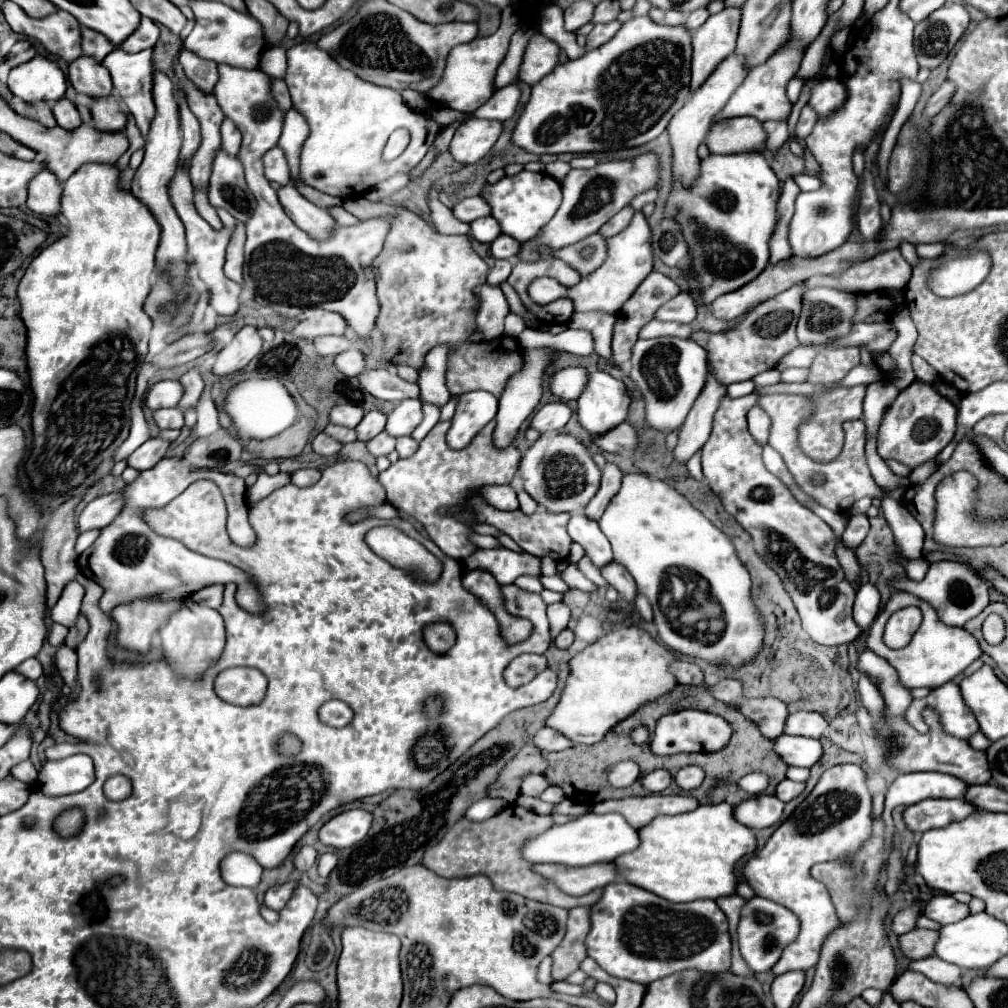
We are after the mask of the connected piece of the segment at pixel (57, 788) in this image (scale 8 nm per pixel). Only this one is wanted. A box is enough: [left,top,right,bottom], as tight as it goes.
[38,755,94,795]

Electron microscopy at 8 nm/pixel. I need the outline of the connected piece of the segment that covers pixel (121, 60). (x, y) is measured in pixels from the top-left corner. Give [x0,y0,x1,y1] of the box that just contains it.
[102,49,154,139]

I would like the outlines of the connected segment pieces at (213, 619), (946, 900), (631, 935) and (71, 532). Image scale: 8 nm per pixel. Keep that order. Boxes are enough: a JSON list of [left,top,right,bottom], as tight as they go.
[[160,605,224,677],[924,895,970,925],[586,883,730,985],[42,495,82,609]]

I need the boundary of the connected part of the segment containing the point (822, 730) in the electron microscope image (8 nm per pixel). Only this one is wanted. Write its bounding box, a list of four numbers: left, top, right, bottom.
[786,711,828,739]

